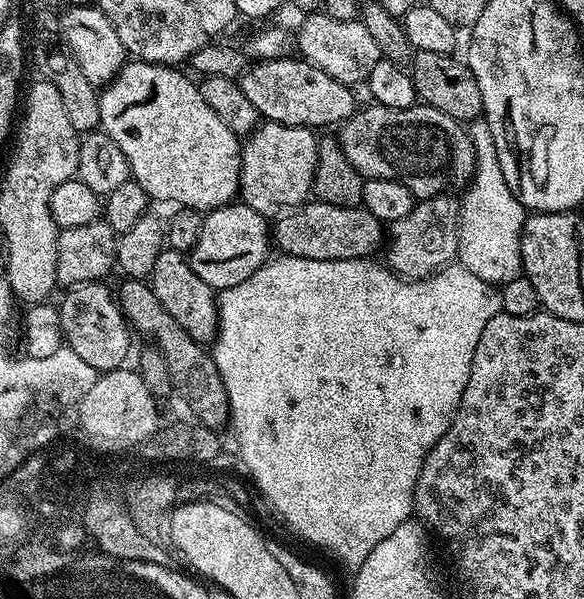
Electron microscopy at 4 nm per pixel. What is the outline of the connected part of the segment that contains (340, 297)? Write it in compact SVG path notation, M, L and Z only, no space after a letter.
M278 255L267 260L251 277L244 279L244 283L221 290L217 299L218 328L212 342L212 356L228 395L228 425L234 428L234 437L242 448L242 461L255 487L286 516L287 523L304 540L335 553L350 571L358 570L364 559L372 555L372 547L376 547L380 539L388 539L388 535L392 535L400 523L411 520L414 492L424 459L454 421L464 387L468 387L476 343L480 343L480 334L484 327L488 327L488 319L502 312L501 292L493 285L486 285L484 279L472 275L472 271L457 263L451 263L425 279L407 279L398 276L385 264L377 265L374 259L325 261Z

